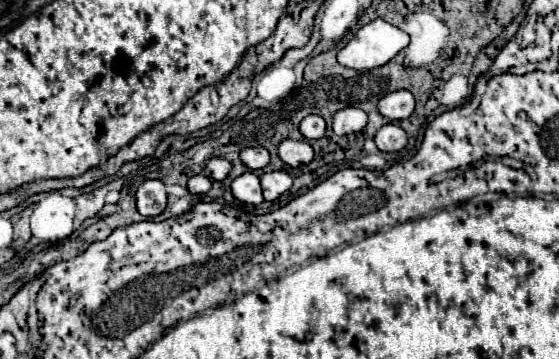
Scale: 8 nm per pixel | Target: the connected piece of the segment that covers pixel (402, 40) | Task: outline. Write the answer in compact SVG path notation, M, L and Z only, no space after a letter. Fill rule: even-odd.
M382 18L362 26L338 52L338 62L352 70L372 70L390 62L408 46L408 34Z

